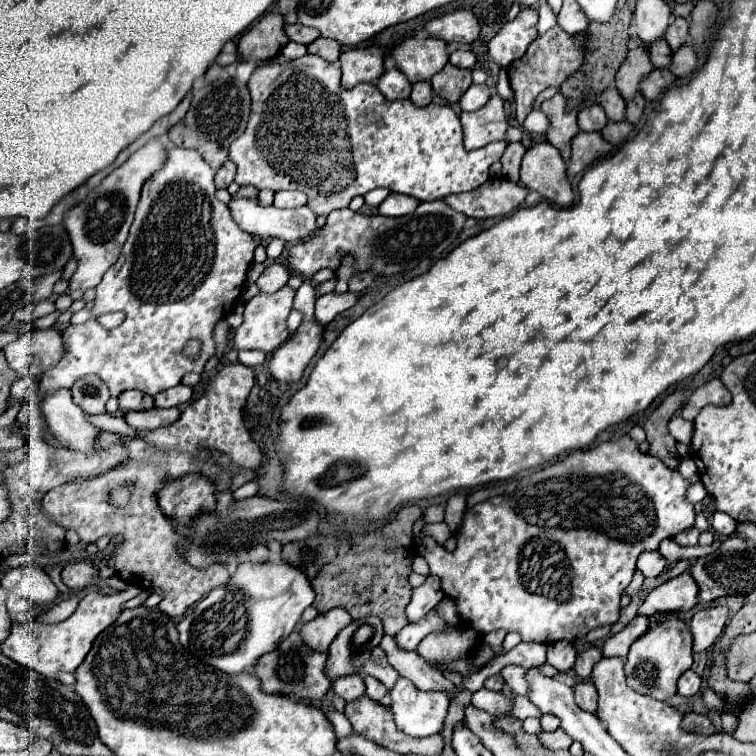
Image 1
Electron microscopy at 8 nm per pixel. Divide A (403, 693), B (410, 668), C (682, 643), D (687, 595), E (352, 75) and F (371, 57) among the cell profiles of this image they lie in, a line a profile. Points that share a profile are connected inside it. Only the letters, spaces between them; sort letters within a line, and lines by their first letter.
A
B
C
D
E F

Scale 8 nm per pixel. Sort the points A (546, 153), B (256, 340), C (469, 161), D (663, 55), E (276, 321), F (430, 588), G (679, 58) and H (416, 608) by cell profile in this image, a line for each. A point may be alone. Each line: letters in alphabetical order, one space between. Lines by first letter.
A
B E
C
D
F H
G

